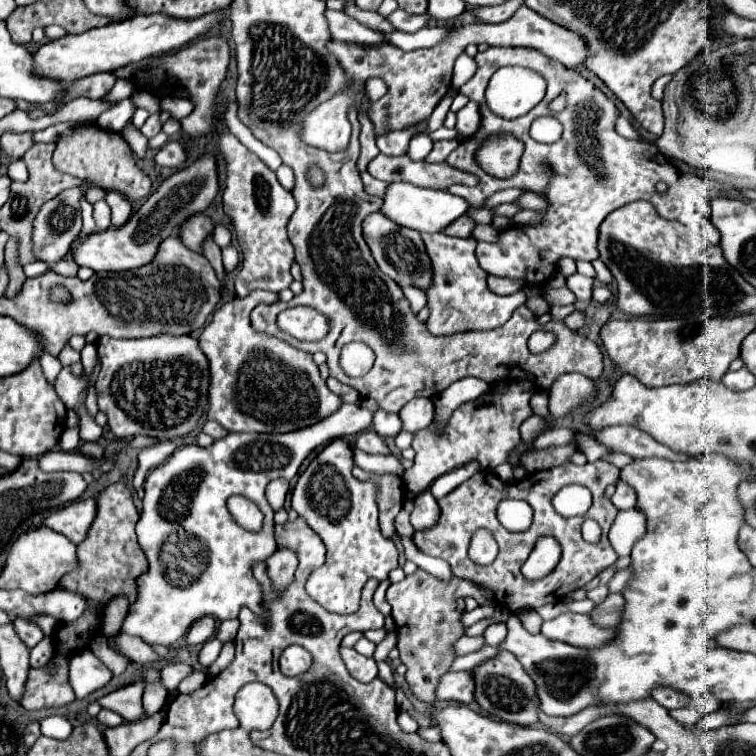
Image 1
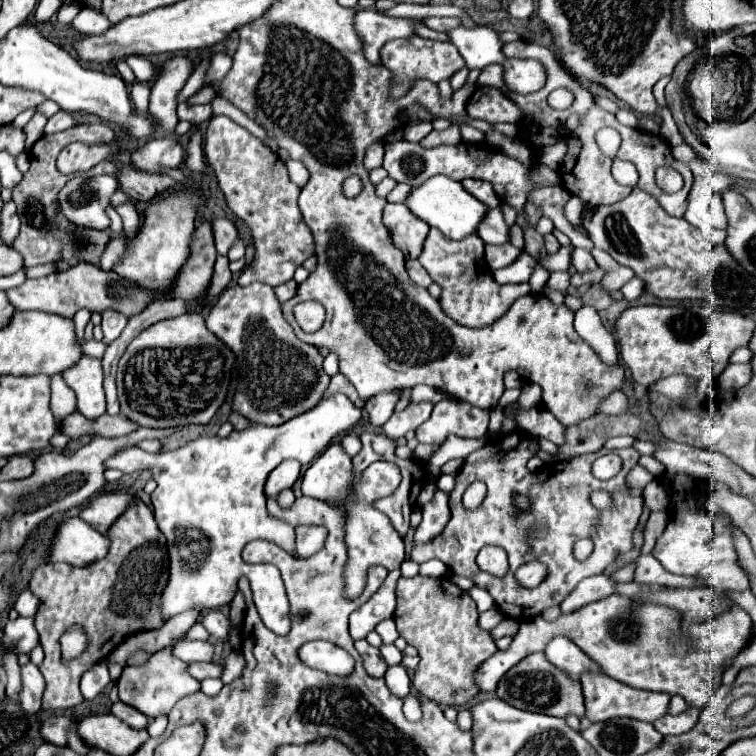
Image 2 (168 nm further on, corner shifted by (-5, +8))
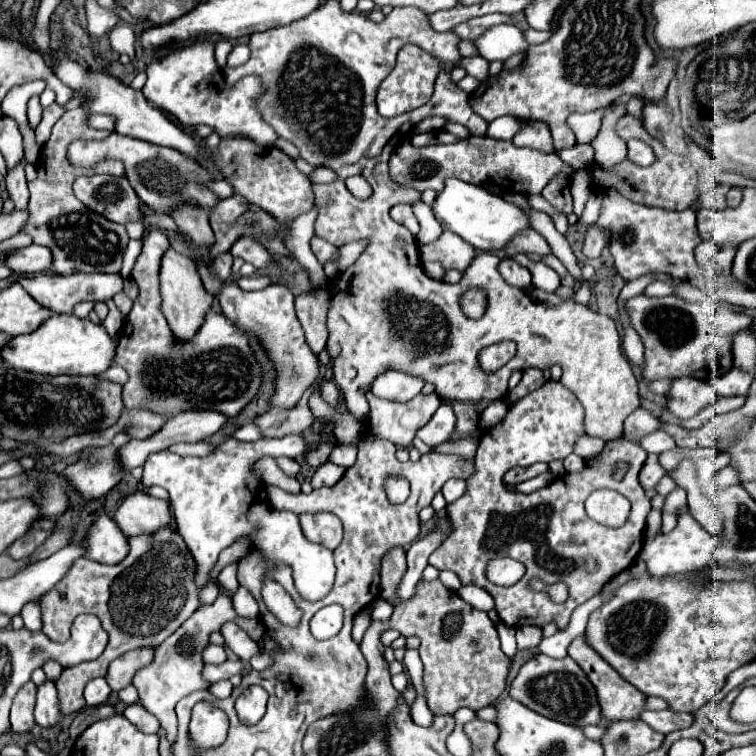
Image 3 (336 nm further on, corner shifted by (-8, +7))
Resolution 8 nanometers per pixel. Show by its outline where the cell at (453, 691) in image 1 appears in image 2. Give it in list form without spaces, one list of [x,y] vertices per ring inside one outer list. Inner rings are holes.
[[[612,594],[570,614],[560,614],[554,622],[548,622],[542,616],[522,622],[510,648],[498,650],[476,668],[474,682],[480,692],[494,692],[498,680],[514,664],[532,652],[544,650],[554,636],[566,636],[582,652],[596,660],[610,678],[640,690],[678,694],[692,708],[704,708],[714,696],[714,690],[720,686],[726,658],[738,654],[738,650],[750,642],[750,628],[752,618],[740,606],[734,606],[734,612],[726,612],[726,616],[718,616],[718,620],[708,620],[706,624],[686,624],[678,620],[678,614],[672,608],[656,604],[636,606],[630,604],[626,596]],[[678,632],[690,634],[692,646],[678,646],[674,642]]]

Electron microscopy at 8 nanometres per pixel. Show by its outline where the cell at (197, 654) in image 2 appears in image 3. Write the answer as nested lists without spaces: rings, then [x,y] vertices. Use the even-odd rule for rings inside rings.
[[[209,645],[209,649],[205,649],[205,663],[223,663],[227,659],[227,653],[225,653],[225,647],[219,647],[219,645]]]

